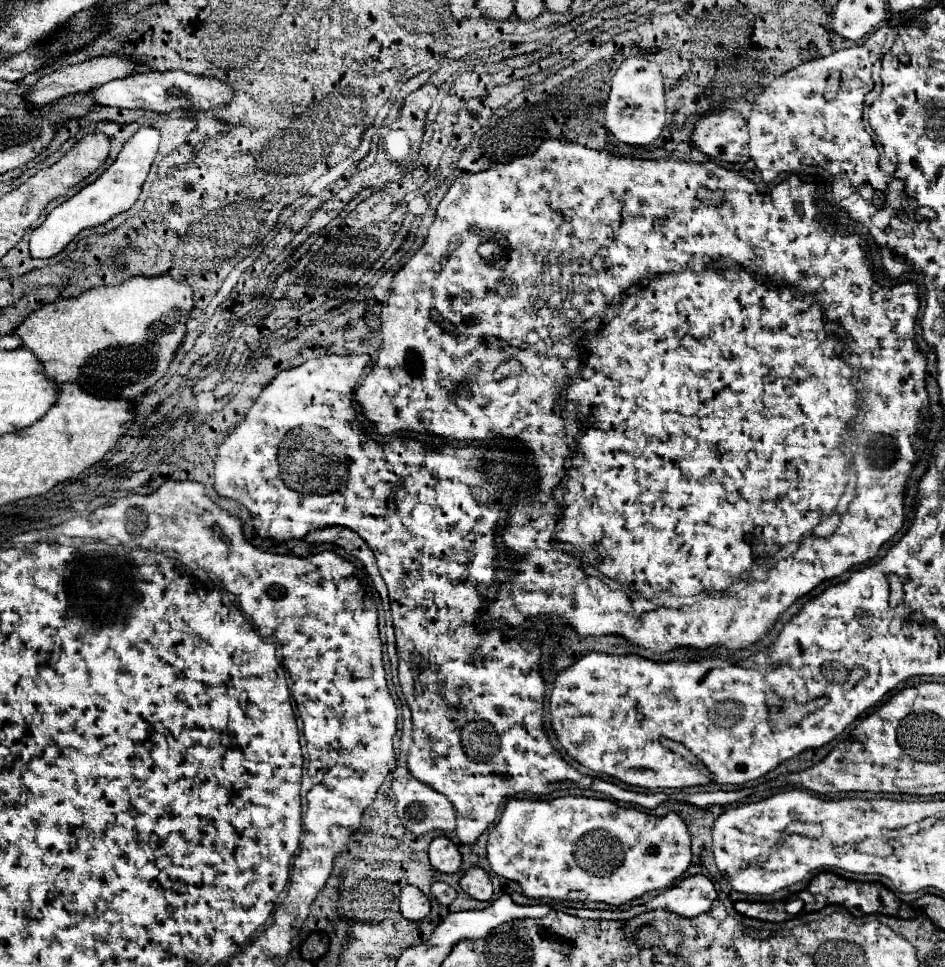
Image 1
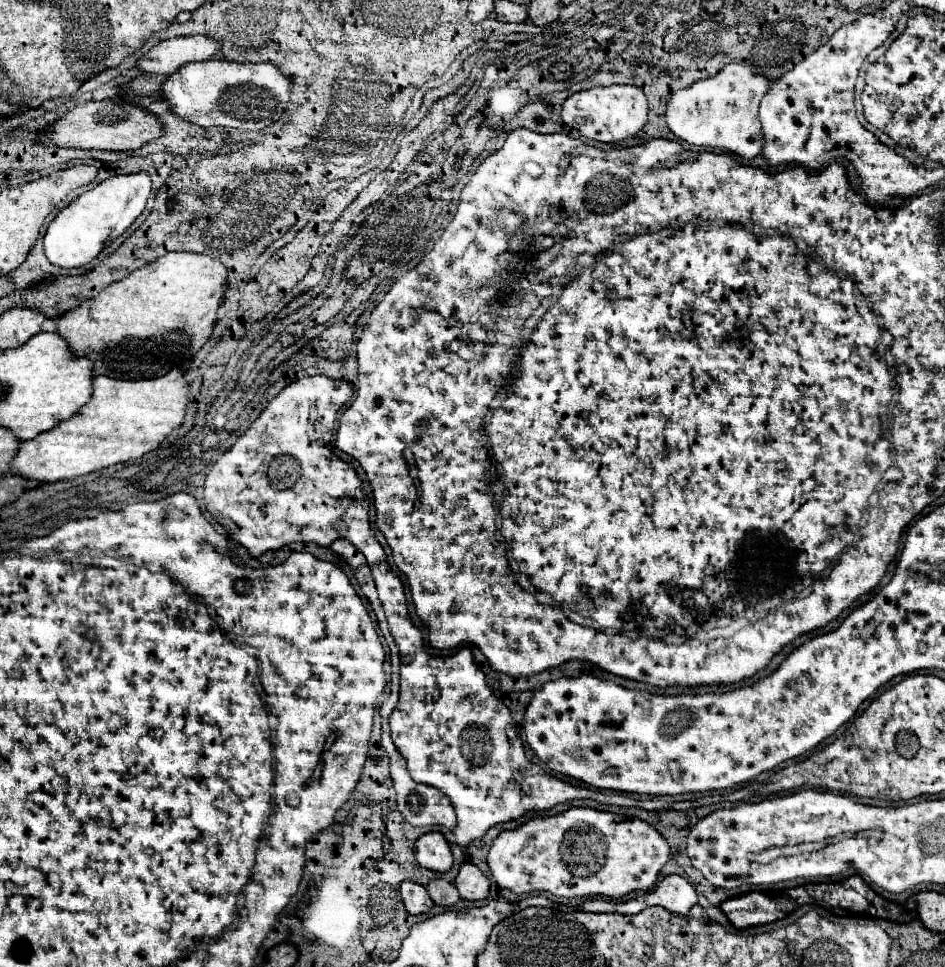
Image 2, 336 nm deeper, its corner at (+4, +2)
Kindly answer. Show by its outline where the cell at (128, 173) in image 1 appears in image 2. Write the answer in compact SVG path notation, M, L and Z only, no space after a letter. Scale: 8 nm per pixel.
M144 172L116 174L70 202L48 226L44 250L48 260L60 268L80 268L94 260L100 250L116 240L142 214L150 196L150 178Z

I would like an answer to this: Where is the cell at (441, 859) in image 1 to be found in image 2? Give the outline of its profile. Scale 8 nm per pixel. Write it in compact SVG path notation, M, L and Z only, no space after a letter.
M428 832L416 840L416 860L422 868L448 872L452 868L450 844L440 832Z

